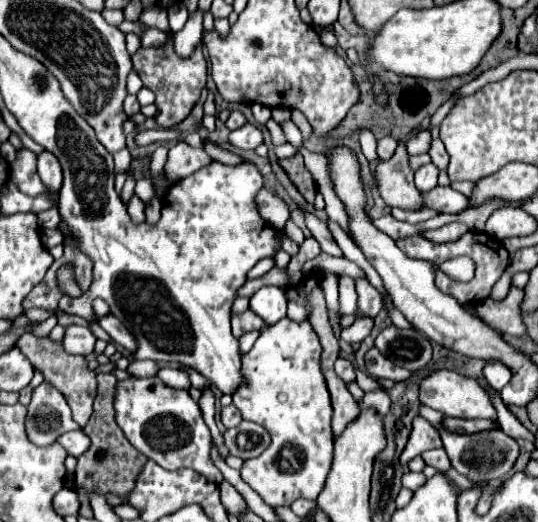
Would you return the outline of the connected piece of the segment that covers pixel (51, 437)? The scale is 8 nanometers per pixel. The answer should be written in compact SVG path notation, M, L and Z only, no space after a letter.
M48 381L40 383L32 391L32 401L28 405L26 415L28 439L34 445L44 447L56 443L56 439L62 433L72 429L78 429L78 425L72 421L72 413L64 395Z

